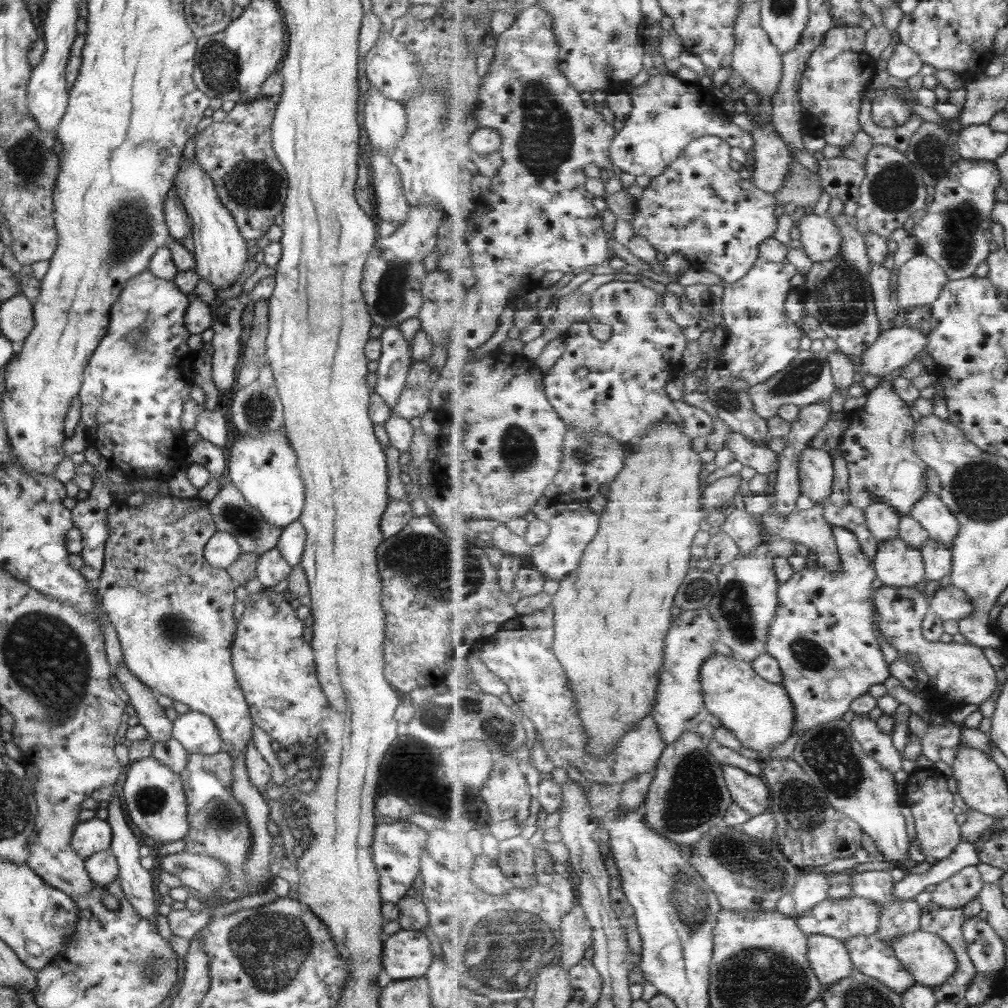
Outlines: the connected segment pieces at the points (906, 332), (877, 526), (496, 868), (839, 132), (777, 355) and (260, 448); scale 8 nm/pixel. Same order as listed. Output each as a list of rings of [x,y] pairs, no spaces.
[[[893,327],[880,334],[880,337],[876,340],[874,345],[871,345],[860,358],[857,359],[860,372],[866,379],[869,376],[880,378],[887,376],[887,374],[893,373],[897,368],[902,368],[919,354],[919,352],[926,351],[929,339],[928,334],[923,335],[919,327]]]
[[[879,501],[867,507],[864,512],[867,527],[873,532],[877,542],[883,544],[887,540],[891,541],[899,538],[902,518],[893,506]]]
[[[478,851],[476,863],[471,871],[472,881],[485,892],[493,896],[503,896],[514,889],[514,884],[501,870],[497,860],[488,854]]]
[[[860,25],[853,28],[834,26],[825,33],[825,40],[813,52],[801,80],[801,105],[808,134],[839,146],[841,152],[853,142],[855,134],[863,130],[860,111],[863,96],[875,76],[875,64],[876,61],[866,52],[866,32]]]
[[[774,237],[767,239],[761,246],[758,262],[737,282],[726,284],[723,299],[723,322],[727,336],[725,345],[721,347],[720,366],[728,369],[733,376],[742,378],[750,386],[767,382],[773,375],[777,375],[784,368],[794,362],[794,358],[801,351],[801,330],[787,315],[786,302],[788,294],[795,288],[791,286],[791,278],[798,273],[798,268],[788,259],[790,247],[779,242]]]
[[[279,427],[275,434],[265,434],[261,440],[263,444],[245,444],[243,434],[233,440],[227,447],[227,476],[247,504],[256,508],[265,522],[282,529],[298,520],[301,514],[304,484],[297,466],[296,454],[284,434],[284,428]]]

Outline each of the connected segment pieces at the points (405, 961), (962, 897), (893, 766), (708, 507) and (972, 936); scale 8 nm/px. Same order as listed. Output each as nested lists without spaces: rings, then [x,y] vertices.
[[[403,930],[385,936],[380,957],[391,981],[422,977],[433,960],[435,946],[422,931]]]
[[[978,865],[965,867],[944,883],[936,885],[931,900],[945,908],[963,910],[971,899],[979,896],[985,883]]]
[[[868,713],[855,714],[850,722],[855,738],[872,757],[875,757],[875,760],[883,765],[883,768],[892,773],[903,770],[901,762],[905,756],[896,752],[895,746],[893,746],[893,736],[882,732],[875,721],[875,719],[869,718]]]
[[[730,475],[717,479],[714,483],[705,484],[702,491],[702,505],[705,512],[720,510],[726,502],[731,502],[745,483],[740,475]]]
[[[966,919],[963,932],[968,953],[979,974],[995,980],[1005,970],[1005,942],[987,920]]]

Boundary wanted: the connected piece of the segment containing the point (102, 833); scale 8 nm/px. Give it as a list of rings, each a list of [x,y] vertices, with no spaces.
[[[96,817],[79,821],[69,839],[71,850],[84,861],[92,854],[110,848],[110,842],[110,826]]]

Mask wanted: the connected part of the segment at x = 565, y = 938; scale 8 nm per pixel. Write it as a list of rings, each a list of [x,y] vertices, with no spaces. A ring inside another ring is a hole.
[[[580,904],[562,920],[562,945],[561,964],[568,971],[584,959],[585,950],[592,946],[592,928]]]

